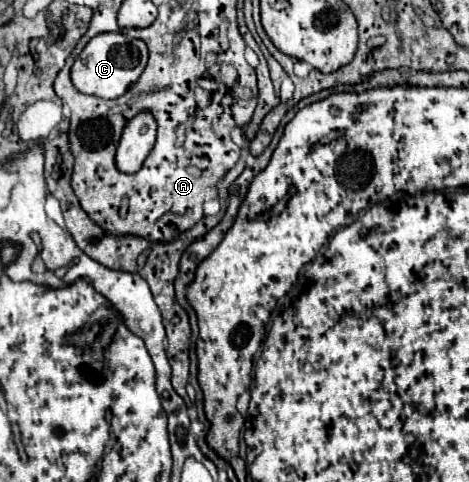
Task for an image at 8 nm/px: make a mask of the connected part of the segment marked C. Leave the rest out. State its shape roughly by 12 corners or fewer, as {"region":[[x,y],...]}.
{"region":[[99,33],[71,67],[77,91],[121,97],[143,73],[147,47]]}

